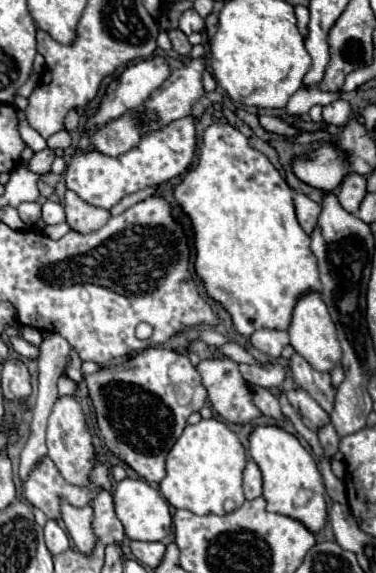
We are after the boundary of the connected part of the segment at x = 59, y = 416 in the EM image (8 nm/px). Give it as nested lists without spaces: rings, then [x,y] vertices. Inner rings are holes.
[[[62,396],[56,400],[48,418],[46,444],[48,444],[48,456],[54,460],[56,468],[70,484],[78,486],[88,484],[88,472],[94,466],[94,448],[92,448],[92,434],[88,430],[82,406],[78,404],[76,396]]]

